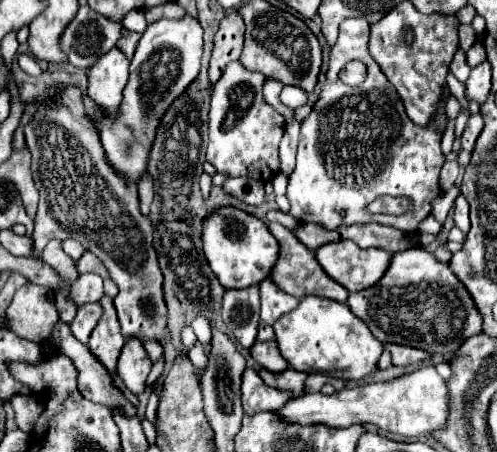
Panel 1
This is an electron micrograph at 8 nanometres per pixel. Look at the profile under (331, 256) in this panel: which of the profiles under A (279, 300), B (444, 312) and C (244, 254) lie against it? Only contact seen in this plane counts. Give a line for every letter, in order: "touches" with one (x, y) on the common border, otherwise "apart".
A: apart
B: touches (378, 281)
C: apart

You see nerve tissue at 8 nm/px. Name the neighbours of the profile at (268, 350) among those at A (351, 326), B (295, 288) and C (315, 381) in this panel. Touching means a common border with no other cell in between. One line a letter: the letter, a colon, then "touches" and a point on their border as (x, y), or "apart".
A: touches (280, 353)
B: apart
C: apart

